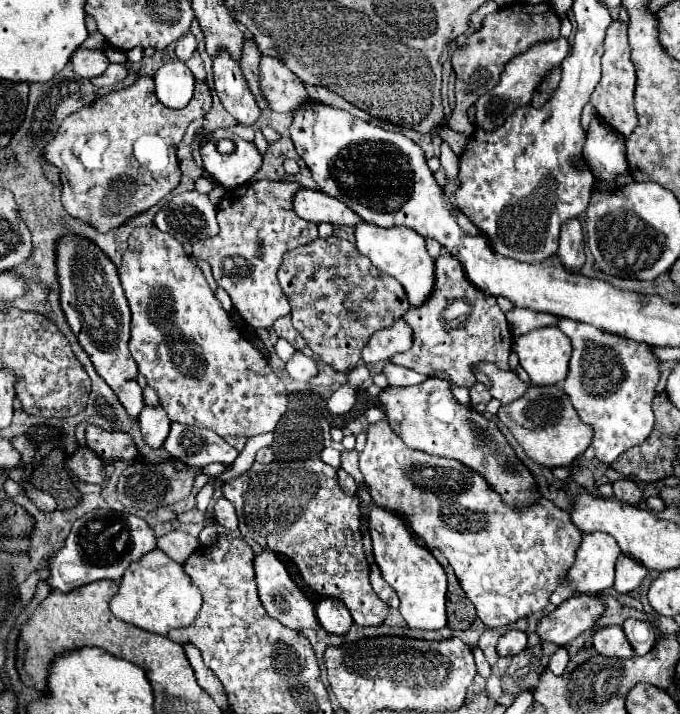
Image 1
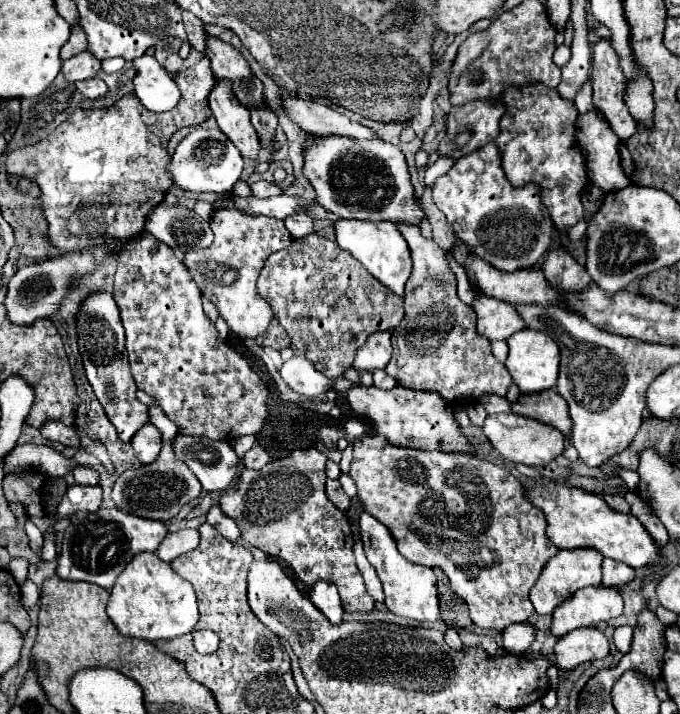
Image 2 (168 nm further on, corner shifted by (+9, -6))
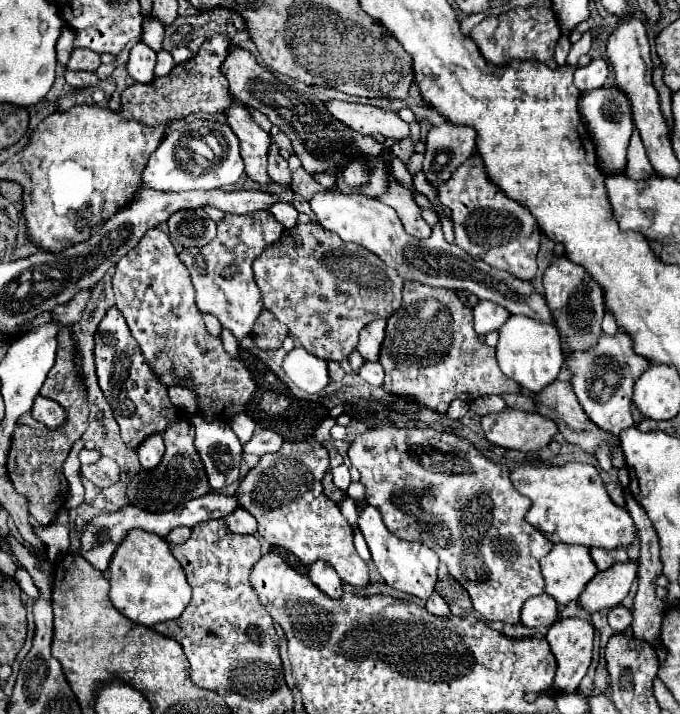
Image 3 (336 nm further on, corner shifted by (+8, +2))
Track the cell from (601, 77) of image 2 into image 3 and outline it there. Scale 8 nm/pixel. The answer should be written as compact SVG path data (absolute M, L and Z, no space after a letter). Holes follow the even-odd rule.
M637 130L631 134L631 144L629 144L629 154L627 154L627 170L625 174L633 180L645 180L653 176L651 162L647 158L645 146Z

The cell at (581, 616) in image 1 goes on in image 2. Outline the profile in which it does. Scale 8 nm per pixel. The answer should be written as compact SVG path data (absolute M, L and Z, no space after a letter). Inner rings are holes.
M586 586L554 610L552 634L560 638L576 628L588 628L602 620L616 618L622 614L622 608L624 600L618 588Z

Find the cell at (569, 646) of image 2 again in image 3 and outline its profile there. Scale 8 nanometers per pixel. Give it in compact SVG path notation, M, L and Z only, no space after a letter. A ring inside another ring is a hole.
M561 618L549 628L545 638L557 660L553 692L575 692L591 664L593 624L581 618Z

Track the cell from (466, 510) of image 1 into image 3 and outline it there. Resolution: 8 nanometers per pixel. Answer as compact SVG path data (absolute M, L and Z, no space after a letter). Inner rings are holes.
M381 426L381 428L373 428L373 430L367 430L365 434L357 436L353 440L353 444L349 446L349 454L350 458L353 459L352 466L357 468L359 474L363 474L361 476L361 484L365 486L365 500L381 512L385 526L397 538L401 538L401 540L419 542L419 544L429 546L433 552L437 552L439 560L447 566L447 570L451 572L451 576L469 592L471 602L473 602L473 608L479 614L483 614L485 620L517 624L523 602L529 600L529 598L533 598L533 596L543 594L543 576L541 576L541 570L539 570L539 560L545 554L549 554L549 550L553 548L553 544L551 544L551 540L547 540L547 536L543 536L543 532L539 532L535 526L527 524L525 514L527 514L527 506L531 506L531 502L513 488L511 478L509 478L511 472L505 470L501 464L485 458L483 452L473 442L469 442L467 438L459 438L453 432L441 432L441 430L433 430L433 428L395 428L395 426ZM465 554L475 556L475 560L463 560Z

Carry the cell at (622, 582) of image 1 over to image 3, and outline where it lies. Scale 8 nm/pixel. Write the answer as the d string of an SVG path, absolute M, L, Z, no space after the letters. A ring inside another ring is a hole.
M591 548L591 558L597 564L599 570L607 570L617 562L627 562L627 550L615 548L615 550L603 550L603 548Z

